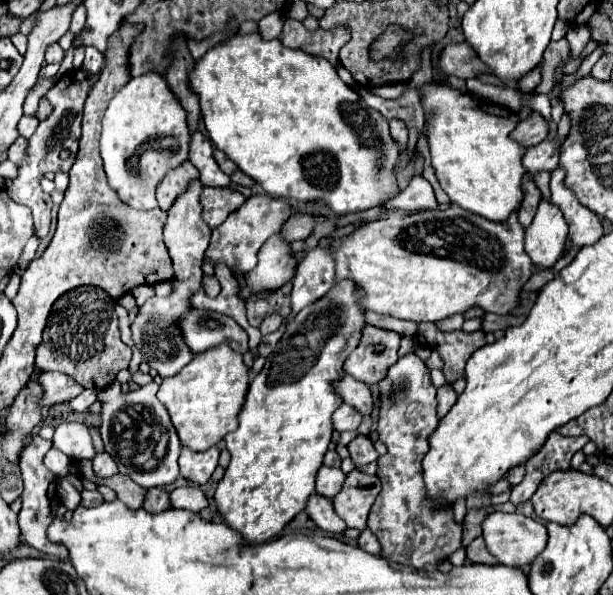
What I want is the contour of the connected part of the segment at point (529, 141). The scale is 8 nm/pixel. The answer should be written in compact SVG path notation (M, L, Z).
M533 111L527 119L523 119L523 121L517 123L517 127L513 129L511 137L515 141L519 141L519 145L523 145L525 149L529 149L533 145L539 145L547 137L547 133L549 133L547 121L539 113Z

